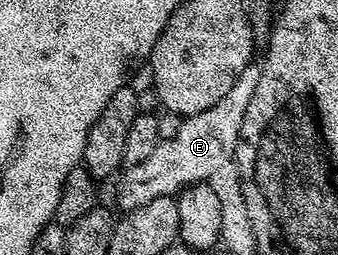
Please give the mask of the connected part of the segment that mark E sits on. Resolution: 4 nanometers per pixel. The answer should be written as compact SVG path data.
M250 63L240 74L240 78L236 78L236 86L232 86L232 90L228 90L228 94L220 98L216 106L195 116L185 117L180 130L176 130L172 138L159 140L152 154L144 158L144 162L129 165L117 177L118 193L115 194L114 200L122 207L121 211L127 213L140 206L148 206L152 198L177 197L189 184L206 182L217 167L231 163L238 145L240 122L244 122L248 102L252 102L252 94L256 94L256 82L260 82L261 73L261 63Z

